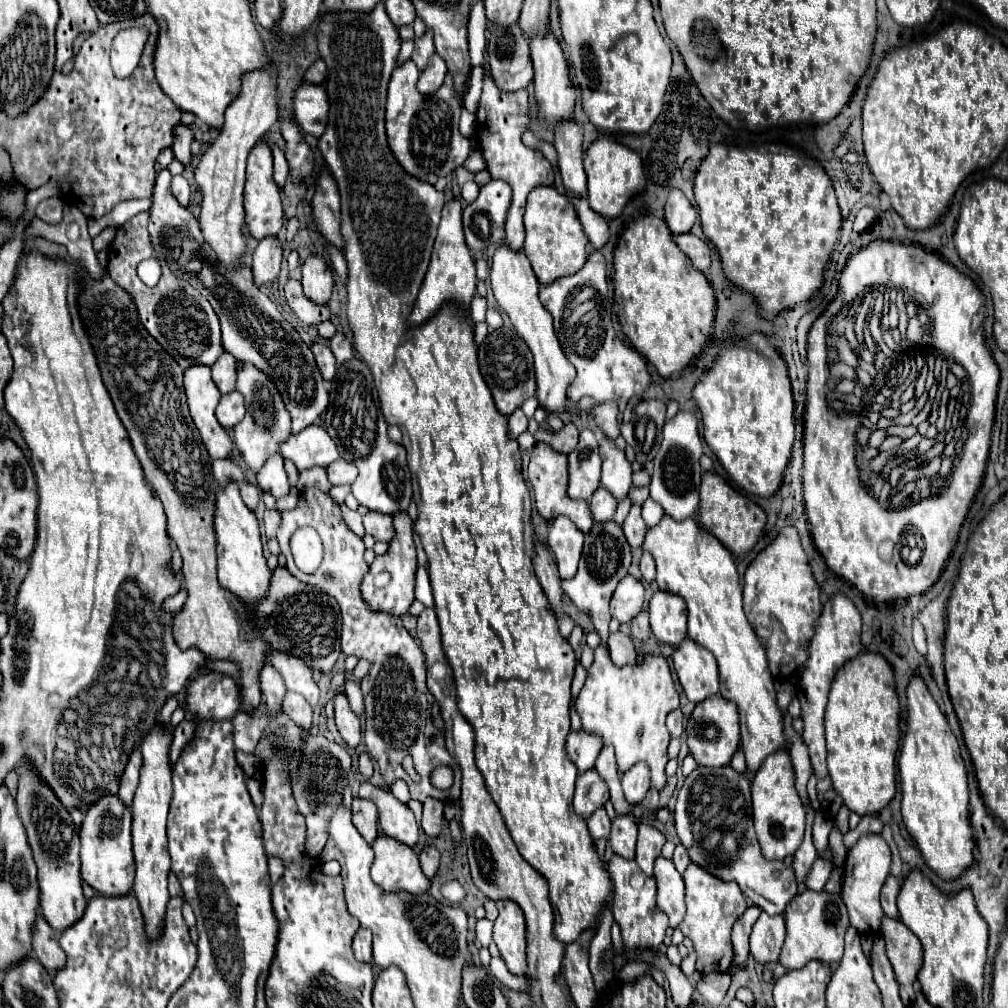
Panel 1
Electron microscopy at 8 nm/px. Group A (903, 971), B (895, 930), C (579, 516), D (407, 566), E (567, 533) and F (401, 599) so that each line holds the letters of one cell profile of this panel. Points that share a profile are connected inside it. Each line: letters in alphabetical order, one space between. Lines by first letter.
A B
C
D F
E

